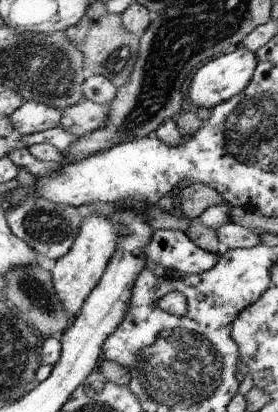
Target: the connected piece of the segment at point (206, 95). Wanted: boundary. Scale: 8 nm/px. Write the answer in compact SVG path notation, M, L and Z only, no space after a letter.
M240 46L235 52L227 56L219 56L211 64L205 64L198 74L193 76L188 96L197 108L215 108L218 104L225 103L240 92L246 90L253 79L255 67L258 66L256 53Z

